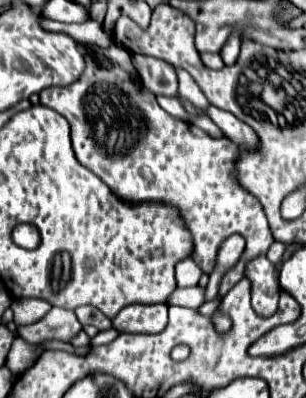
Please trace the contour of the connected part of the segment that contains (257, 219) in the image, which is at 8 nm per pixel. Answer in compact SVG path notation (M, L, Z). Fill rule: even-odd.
M79 44L85 58L85 70L79 80L61 88L45 88L41 104L59 112L71 126L71 142L77 160L97 174L119 198L127 202L159 200L181 210L187 228L193 234L193 260L205 274L215 270L217 252L225 238L241 234L247 242L243 256L227 270L219 284L223 298L241 278L245 264L265 254L273 244L273 236L255 196L237 184L235 156L239 148L229 138L211 138L191 122L183 122L167 114L155 100L153 92L135 86L139 74L131 64L131 54L117 44L99 48L95 44ZM99 52L111 60L111 68L101 68L91 56Z

